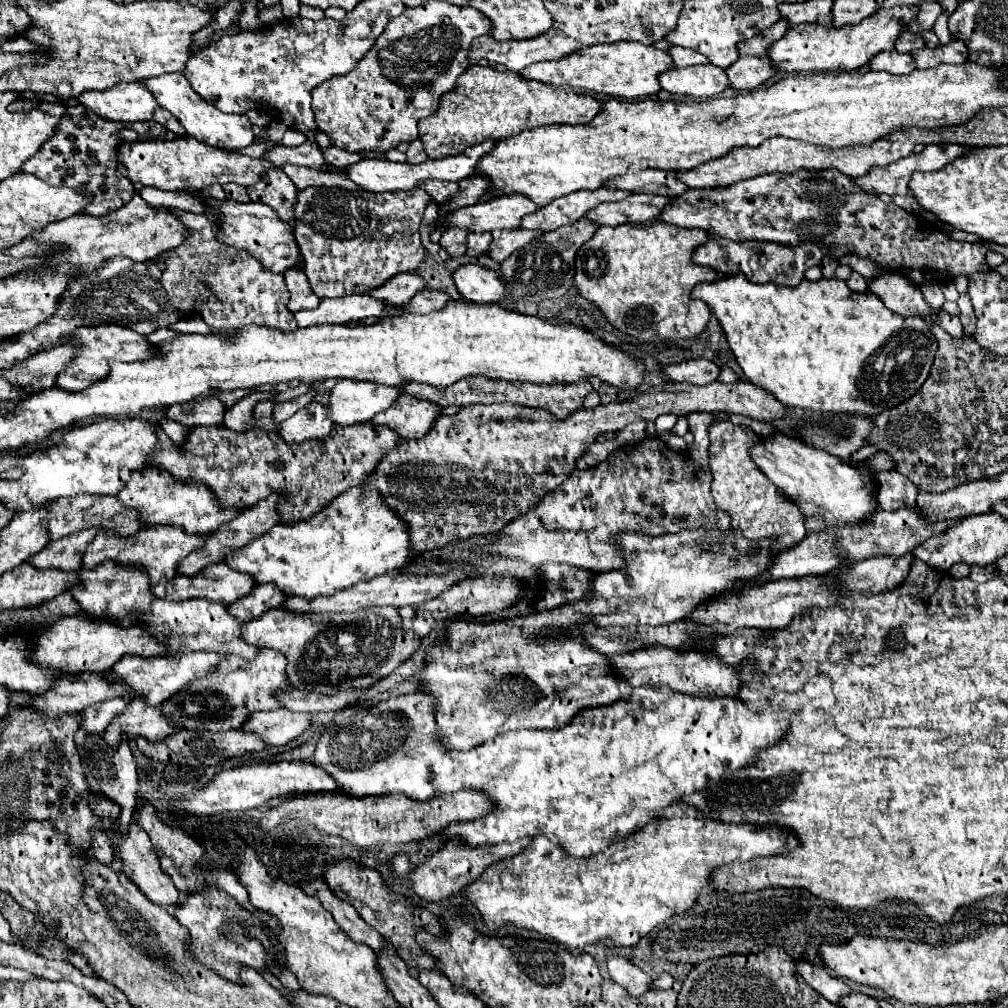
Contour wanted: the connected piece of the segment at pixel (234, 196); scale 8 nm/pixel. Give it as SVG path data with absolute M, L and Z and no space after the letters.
M226 184L224 186L224 190L226 190L226 196L230 198L230 200L236 200L236 202L250 202L250 196L248 196L248 190L244 188L244 186L238 186L238 184Z

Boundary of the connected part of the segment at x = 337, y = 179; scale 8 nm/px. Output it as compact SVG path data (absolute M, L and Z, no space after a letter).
M284 164L280 170L288 174L288 178L296 184L298 190L308 188L308 186L342 186L347 190L361 189L352 180L324 172L324 170L312 170L306 166L296 166L296 164Z

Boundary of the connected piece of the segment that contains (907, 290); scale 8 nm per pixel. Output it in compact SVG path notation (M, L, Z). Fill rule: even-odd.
M886 272L878 280L870 280L868 290L874 292L894 314L900 314L900 316L920 314L928 322L936 322L938 318L938 312L934 312L928 306L920 288L898 272Z

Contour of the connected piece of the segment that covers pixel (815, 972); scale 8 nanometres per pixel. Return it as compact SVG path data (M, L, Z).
M798 960L798 972L818 994L822 994L826 1000L830 1000L834 1004L838 1004L840 996L850 994L850 986L846 982L830 976L824 968L820 968L808 960Z

